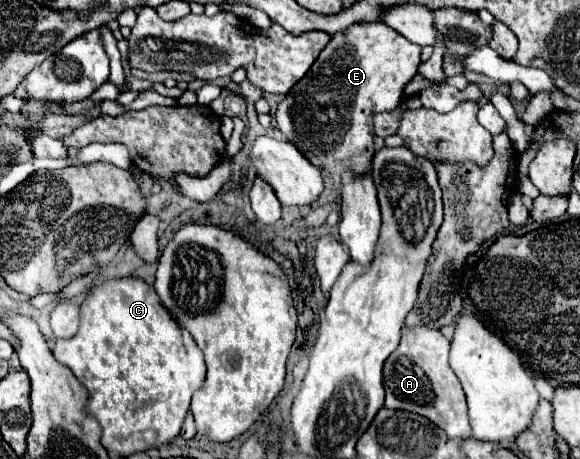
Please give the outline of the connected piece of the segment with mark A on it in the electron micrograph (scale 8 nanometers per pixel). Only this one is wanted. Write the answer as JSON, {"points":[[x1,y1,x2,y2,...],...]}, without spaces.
{"points":[[425,326,403,328,403,338,397,350,389,356,383,368,385,406,393,410,407,410,429,418,435,426,445,430,449,438,471,438,467,420,467,404,463,388,449,366,451,342,439,332]]}

